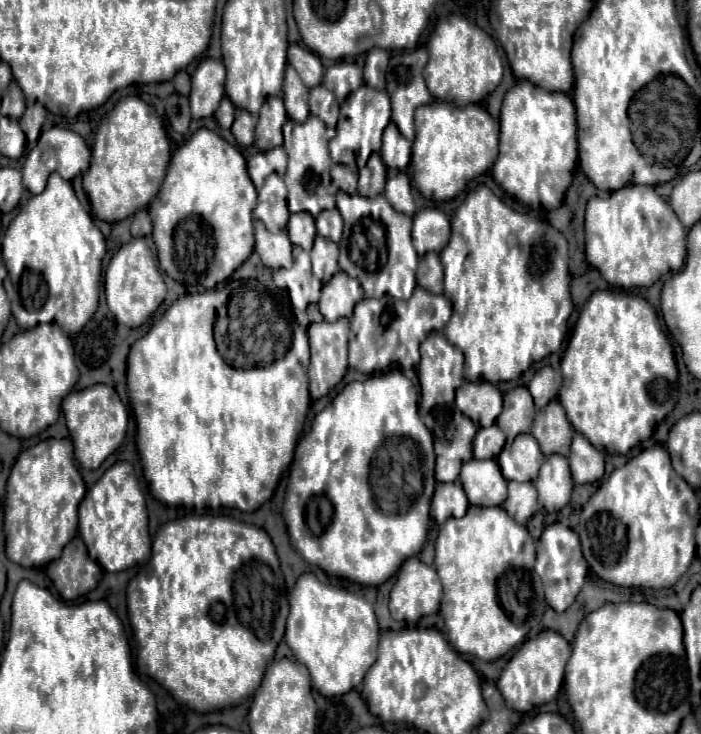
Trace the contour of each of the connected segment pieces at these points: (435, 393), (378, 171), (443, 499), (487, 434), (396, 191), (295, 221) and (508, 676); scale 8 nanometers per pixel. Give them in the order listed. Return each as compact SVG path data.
M431 332L429 338L421 344L421 359L417 366L420 382L421 410L431 411L437 404L452 403L455 390L464 383L464 356L455 346L451 346L441 332Z
M371 154L367 165L360 170L358 193L365 197L377 196L383 192L383 186L385 186L385 164L379 154Z
M461 482L437 483L431 502L431 518L443 524L447 518L461 518L469 508Z
M497 424L489 428L481 428L473 438L473 456L497 460L503 444L505 444L505 434L499 430Z
M407 174L391 176L387 180L383 194L391 202L391 206L395 206L395 210L409 214L409 216L415 214L415 202L413 202L413 196L411 196L411 182L409 182Z
M308 212L294 213L289 216L289 238L293 244L301 246L303 250L311 250L313 240L319 236L316 232L315 220Z
M543 630L537 638L527 640L515 656L503 668L497 688L505 698L505 704L517 712L531 712L541 704L555 700L563 684L563 670L571 656L571 644L555 630Z

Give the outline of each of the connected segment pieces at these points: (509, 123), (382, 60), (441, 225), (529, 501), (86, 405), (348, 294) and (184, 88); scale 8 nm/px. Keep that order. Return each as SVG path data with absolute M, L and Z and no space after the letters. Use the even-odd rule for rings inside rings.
M520 80L505 94L500 113L499 153L493 164L493 179L509 196L527 206L559 206L573 180L577 162L573 100L563 92L545 92L527 80Z
M373 48L367 52L365 62L365 84L375 90L385 90L385 70L389 64L389 52L383 48Z
M439 208L419 210L413 218L413 246L419 256L425 252L441 252L451 236L449 218Z
M509 481L508 496L503 508L507 514L511 514L511 518L515 518L515 522L525 524L539 510L533 483Z
M93 384L85 390L77 390L71 392L65 400L63 400L63 416L75 446L75 460L89 470L95 470L103 464L103 460L113 454L123 438L125 438L125 430L127 430L127 410L121 402L121 398L117 396L115 388L105 386L105 384Z
M345 272L335 274L331 282L325 282L321 288L321 298L317 302L319 312L327 322L339 318L351 318L353 306L363 298L363 289L357 279L349 278Z
M181 70L181 72L173 78L173 84L175 84L175 90L177 90L179 94L183 94L183 96L187 96L187 94L191 92L191 78L189 78L189 74L187 74L185 70Z

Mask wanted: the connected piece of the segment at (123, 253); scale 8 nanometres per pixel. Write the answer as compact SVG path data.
M133 238L131 242L123 244L111 258L105 270L105 296L107 306L115 314L117 322L137 328L141 326L165 300L165 282L157 270L157 264L151 256L151 250L143 238Z

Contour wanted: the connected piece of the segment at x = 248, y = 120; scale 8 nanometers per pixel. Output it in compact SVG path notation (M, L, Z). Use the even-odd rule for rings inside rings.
M239 108L235 110L235 122L231 126L231 132L241 146L251 146L253 144L255 126L257 126L257 116L255 114L251 114L247 110L239 110Z

